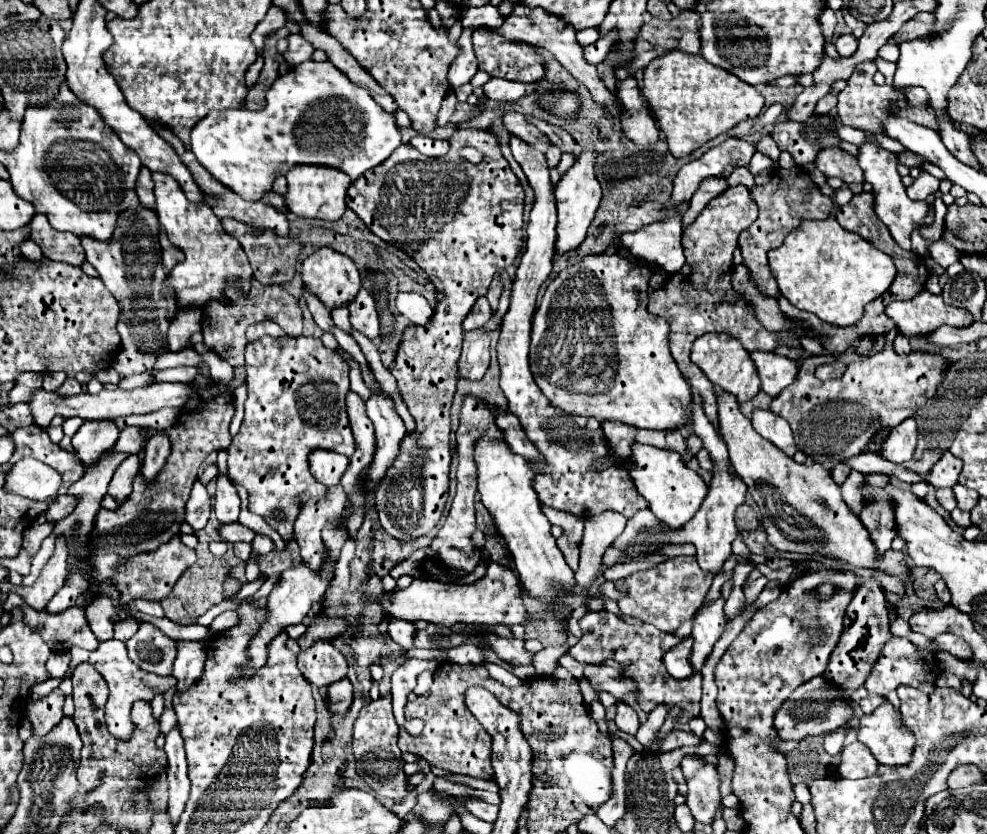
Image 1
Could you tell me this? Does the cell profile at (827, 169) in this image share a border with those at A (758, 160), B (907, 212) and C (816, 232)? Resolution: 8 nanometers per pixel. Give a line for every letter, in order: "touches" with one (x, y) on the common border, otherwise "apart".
A: apart
B: touches (861, 169)
C: apart

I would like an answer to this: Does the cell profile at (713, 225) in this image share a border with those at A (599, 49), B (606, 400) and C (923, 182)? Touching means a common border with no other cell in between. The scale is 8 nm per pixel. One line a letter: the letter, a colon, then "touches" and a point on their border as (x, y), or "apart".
A: apart
B: touches (669, 341)
C: apart

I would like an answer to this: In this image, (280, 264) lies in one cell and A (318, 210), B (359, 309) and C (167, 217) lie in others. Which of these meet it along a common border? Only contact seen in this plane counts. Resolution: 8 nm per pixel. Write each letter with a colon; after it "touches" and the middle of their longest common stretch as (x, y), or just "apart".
A: apart
B: apart
C: touches (240, 246)

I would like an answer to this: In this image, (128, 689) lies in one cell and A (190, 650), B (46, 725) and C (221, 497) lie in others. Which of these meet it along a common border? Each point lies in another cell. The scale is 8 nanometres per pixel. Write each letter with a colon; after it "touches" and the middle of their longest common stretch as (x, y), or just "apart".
A: touches (175, 679)
B: apart
C: apart

